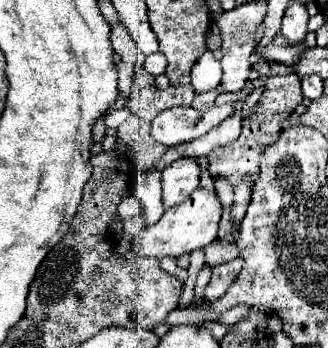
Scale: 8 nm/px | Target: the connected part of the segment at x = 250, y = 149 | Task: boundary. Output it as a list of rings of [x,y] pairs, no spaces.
[[[267,60],[267,62],[271,66],[271,72],[269,72],[267,82],[263,84],[263,94],[261,94],[261,100],[257,102],[257,108],[253,108],[253,112],[249,114],[249,120],[243,120],[241,136],[235,142],[215,148],[207,154],[211,176],[213,178],[223,176],[229,180],[231,186],[235,186],[243,180],[257,182],[257,176],[261,172],[261,156],[263,156],[265,148],[277,140],[277,136],[283,130],[283,122],[289,120],[291,114],[295,112],[295,108],[303,102],[301,78],[293,72],[293,68],[273,62],[273,60]]]

